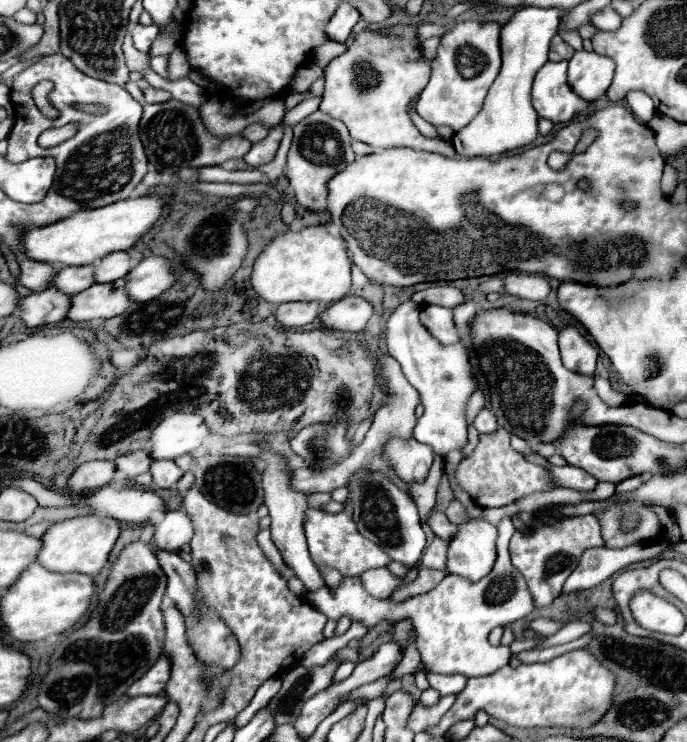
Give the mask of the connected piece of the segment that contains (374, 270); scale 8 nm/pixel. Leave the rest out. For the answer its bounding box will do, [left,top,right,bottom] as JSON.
[346,240,412,286]

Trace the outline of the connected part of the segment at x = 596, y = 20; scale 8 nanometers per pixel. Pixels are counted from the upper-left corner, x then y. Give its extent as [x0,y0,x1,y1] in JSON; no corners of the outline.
[592,8,622,32]

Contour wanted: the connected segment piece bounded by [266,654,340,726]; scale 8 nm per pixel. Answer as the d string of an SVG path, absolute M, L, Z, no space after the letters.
M334 654L324 666L296 666L288 670L282 676L280 692L266 706L276 726L294 724L302 712L304 702L334 682L334 672L338 666L340 658Z

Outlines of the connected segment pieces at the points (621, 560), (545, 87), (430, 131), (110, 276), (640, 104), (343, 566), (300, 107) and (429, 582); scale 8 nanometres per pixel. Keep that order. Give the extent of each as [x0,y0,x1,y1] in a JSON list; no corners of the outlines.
[[564,542,668,592],[532,62,588,124],[410,96,438,136],[94,252,136,282],[626,92,656,124],[306,502,390,576],[284,96,322,122],[390,568,448,602]]

